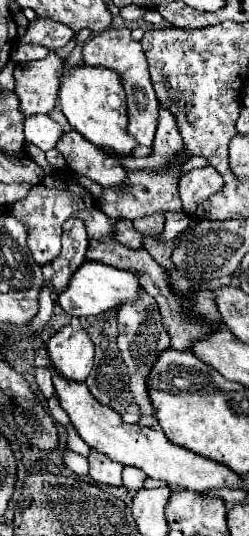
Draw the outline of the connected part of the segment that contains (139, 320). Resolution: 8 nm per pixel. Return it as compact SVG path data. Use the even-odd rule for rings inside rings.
M142 291L142 301L130 301L118 309L118 349L126 363L126 371L130 375L130 395L134 397L136 407L140 407L140 415L156 419L156 409L148 397L148 373L152 371L160 353L170 349L170 337L160 321L156 301L146 291Z

